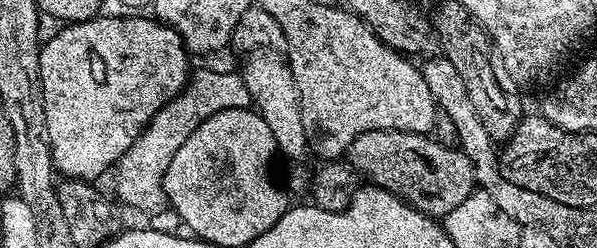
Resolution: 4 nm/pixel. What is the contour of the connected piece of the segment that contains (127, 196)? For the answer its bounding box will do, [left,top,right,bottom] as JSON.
[116,70,251,212]

